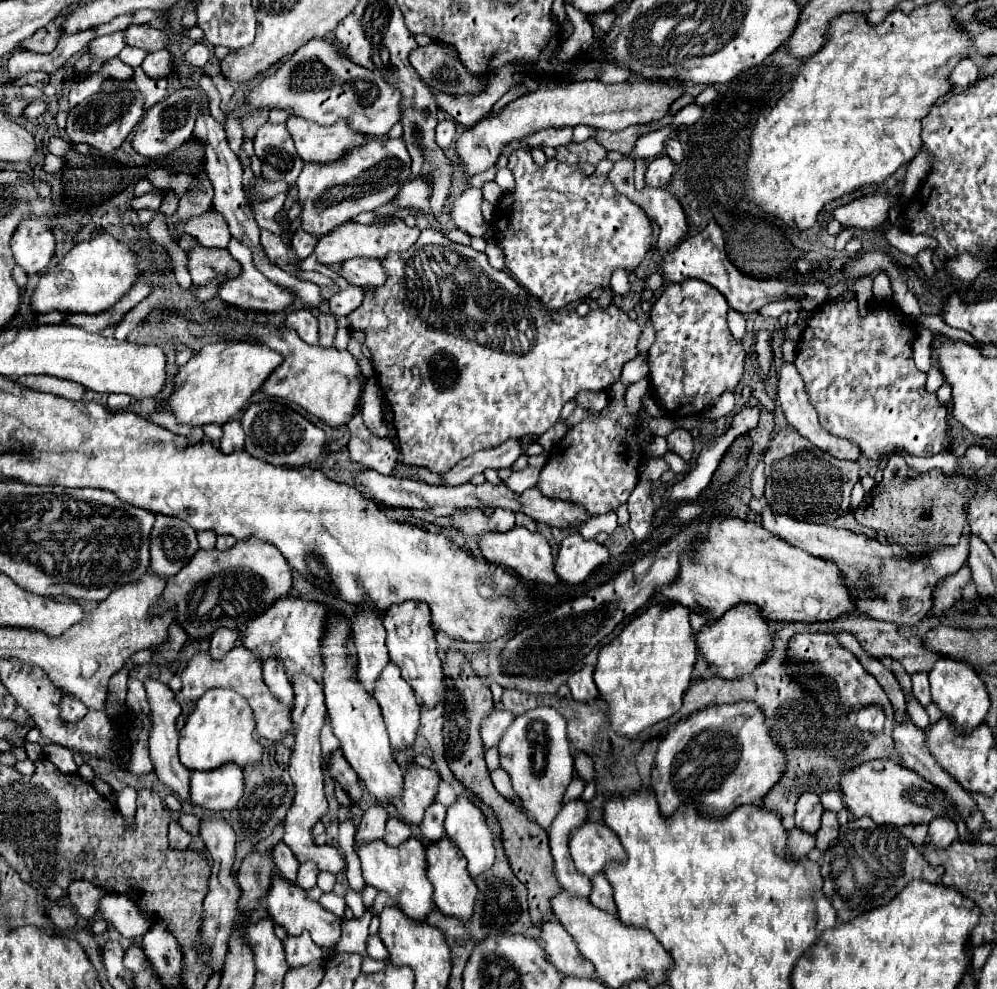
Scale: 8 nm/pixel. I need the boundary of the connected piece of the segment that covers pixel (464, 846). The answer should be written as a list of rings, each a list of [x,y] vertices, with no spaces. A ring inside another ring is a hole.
[[[457,796],[455,802],[447,808],[445,832],[467,858],[471,876],[489,870],[495,860],[495,836],[477,804],[465,796]]]

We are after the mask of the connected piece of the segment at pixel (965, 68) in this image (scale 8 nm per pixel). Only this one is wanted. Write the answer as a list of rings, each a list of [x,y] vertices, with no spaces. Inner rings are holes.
[[[963,58],[955,66],[951,78],[953,78],[953,86],[957,90],[965,90],[965,88],[969,88],[969,86],[973,86],[973,84],[977,84],[981,80],[981,68],[979,68],[979,64],[975,60]]]

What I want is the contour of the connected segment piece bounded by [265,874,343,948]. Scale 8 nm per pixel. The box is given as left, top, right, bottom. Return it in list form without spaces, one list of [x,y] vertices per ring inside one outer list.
[[[275,874],[273,878],[273,886],[265,898],[265,906],[269,908],[269,914],[275,922],[279,922],[289,934],[301,934],[303,930],[309,930],[311,936],[313,936],[313,942],[317,942],[319,946],[333,946],[339,942],[339,936],[341,936],[341,918],[327,912],[319,902],[315,900],[309,900],[305,896],[305,890],[287,882],[285,878],[281,878],[279,874]]]

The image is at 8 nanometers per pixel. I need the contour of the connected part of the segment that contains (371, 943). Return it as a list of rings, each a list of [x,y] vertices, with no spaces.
[[[373,934],[369,940],[367,940],[367,954],[375,960],[387,960],[389,958],[389,952],[383,944],[383,940],[379,938],[379,934]]]

